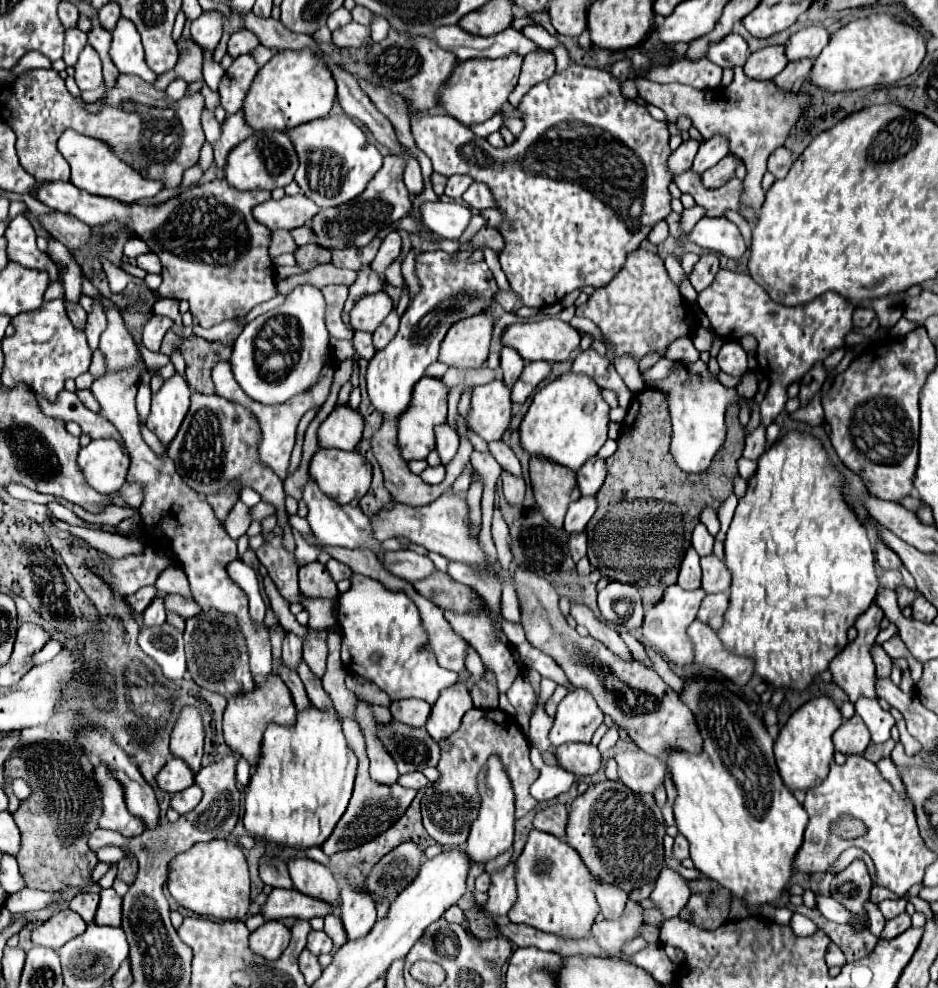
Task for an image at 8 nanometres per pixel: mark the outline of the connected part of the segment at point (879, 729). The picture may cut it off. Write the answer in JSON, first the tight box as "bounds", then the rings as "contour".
{"bounds":[856,699,896,743],"contour":[[[858,699],[856,715],[860,715],[868,725],[874,743],[884,743],[890,739],[890,729],[896,721],[890,715],[890,711],[884,711],[878,705],[878,699]]]}

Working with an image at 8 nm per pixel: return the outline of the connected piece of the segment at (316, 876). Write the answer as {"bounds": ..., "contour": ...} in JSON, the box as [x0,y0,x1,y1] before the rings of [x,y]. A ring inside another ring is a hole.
{"bounds":[288,857,340,903],"contour":[[[298,857],[298,859],[290,859],[288,871],[290,871],[290,879],[298,891],[302,891],[310,897],[316,897],[316,899],[324,899],[328,903],[338,903],[338,899],[340,899],[338,883],[328,867],[316,863],[308,857]]]}

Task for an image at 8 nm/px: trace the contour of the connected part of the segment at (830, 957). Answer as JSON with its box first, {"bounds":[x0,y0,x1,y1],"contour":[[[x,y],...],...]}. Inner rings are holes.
{"bounds":[826,943,846,967],"contour":[[[830,943],[828,951],[826,951],[826,965],[828,965],[828,967],[834,967],[834,965],[844,967],[844,965],[846,965],[844,953],[842,953],[842,951],[840,951],[840,947],[838,947],[838,945],[834,945],[834,943]]]}

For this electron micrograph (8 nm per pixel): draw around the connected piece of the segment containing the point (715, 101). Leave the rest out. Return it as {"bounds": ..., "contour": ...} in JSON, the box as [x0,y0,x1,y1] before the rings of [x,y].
{"bounds":[636,67,812,209],"contour":[[[742,67],[734,69],[734,81],[730,87],[718,87],[716,91],[698,91],[680,83],[660,85],[650,83],[648,79],[636,79],[636,87],[642,99],[660,107],[666,113],[670,123],[676,121],[680,115],[688,115],[704,139],[710,139],[716,133],[728,137],[730,151],[738,155],[748,169],[742,201],[752,209],[760,209],[764,203],[764,189],[760,181],[766,173],[766,161],[770,153],[784,145],[790,129],[798,123],[798,119],[808,111],[812,103],[812,97],[806,91],[778,91],[772,81],[758,81],[746,77]]]}

